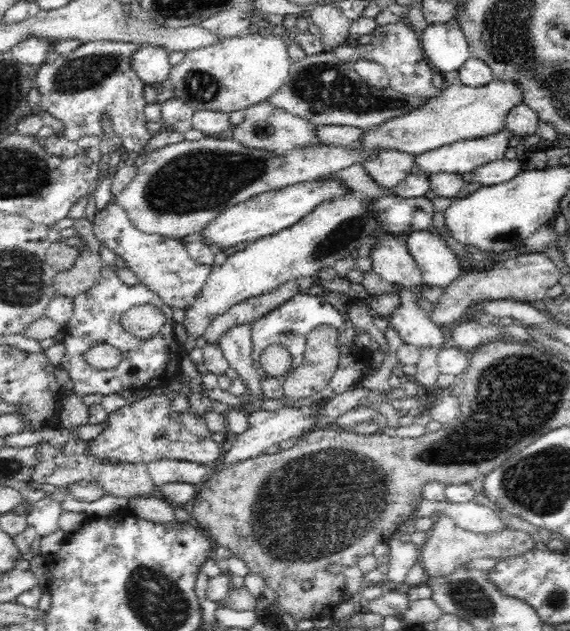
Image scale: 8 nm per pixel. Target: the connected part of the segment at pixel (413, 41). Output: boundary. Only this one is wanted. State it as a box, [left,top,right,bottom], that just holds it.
[335,20,441,98]

